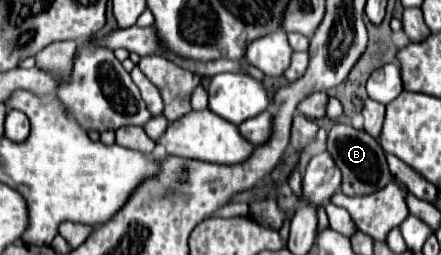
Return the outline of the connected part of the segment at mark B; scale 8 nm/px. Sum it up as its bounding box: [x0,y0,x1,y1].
[328,124,392,196]

